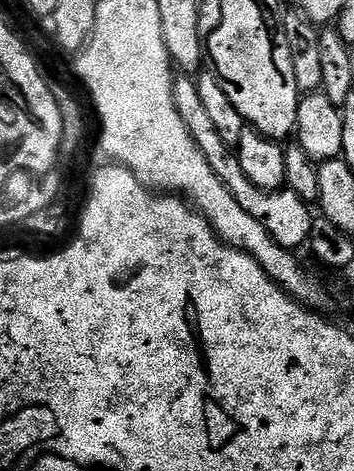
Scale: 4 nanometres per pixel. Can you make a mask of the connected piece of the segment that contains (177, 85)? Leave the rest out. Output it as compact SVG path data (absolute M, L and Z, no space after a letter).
M171 62L167 65L167 85L173 106L177 110L177 118L181 118L181 126L185 126L185 134L193 138L193 146L201 150L205 157L205 162L213 167L214 173L221 178L221 182L233 194L248 214L261 222L266 228L266 232L273 238L277 245L287 251L296 251L298 247L303 247L310 241L312 232L312 222L314 215L309 212L308 206L298 193L291 189L281 188L279 192L275 190L263 189L260 185L252 182L245 174L241 154L238 147L230 141L224 139L213 123L213 118L209 115L209 110L205 107L205 102L201 99L201 90L197 90L197 82L194 77L184 69L184 65Z

